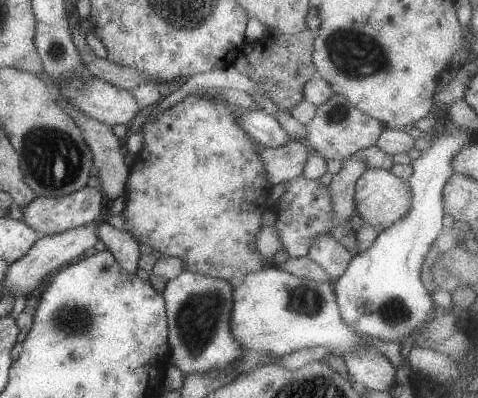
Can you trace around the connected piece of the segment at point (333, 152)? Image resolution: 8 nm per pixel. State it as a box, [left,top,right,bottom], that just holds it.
[305,95,383,160]

